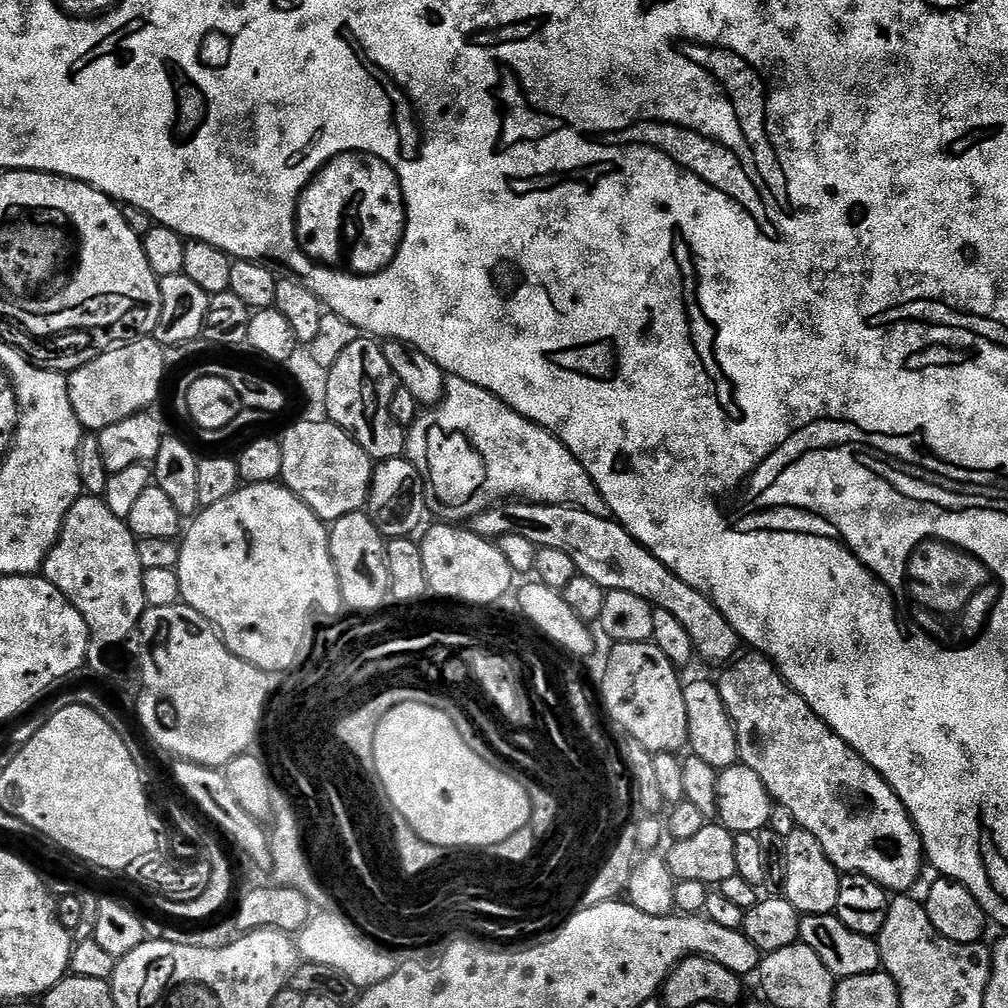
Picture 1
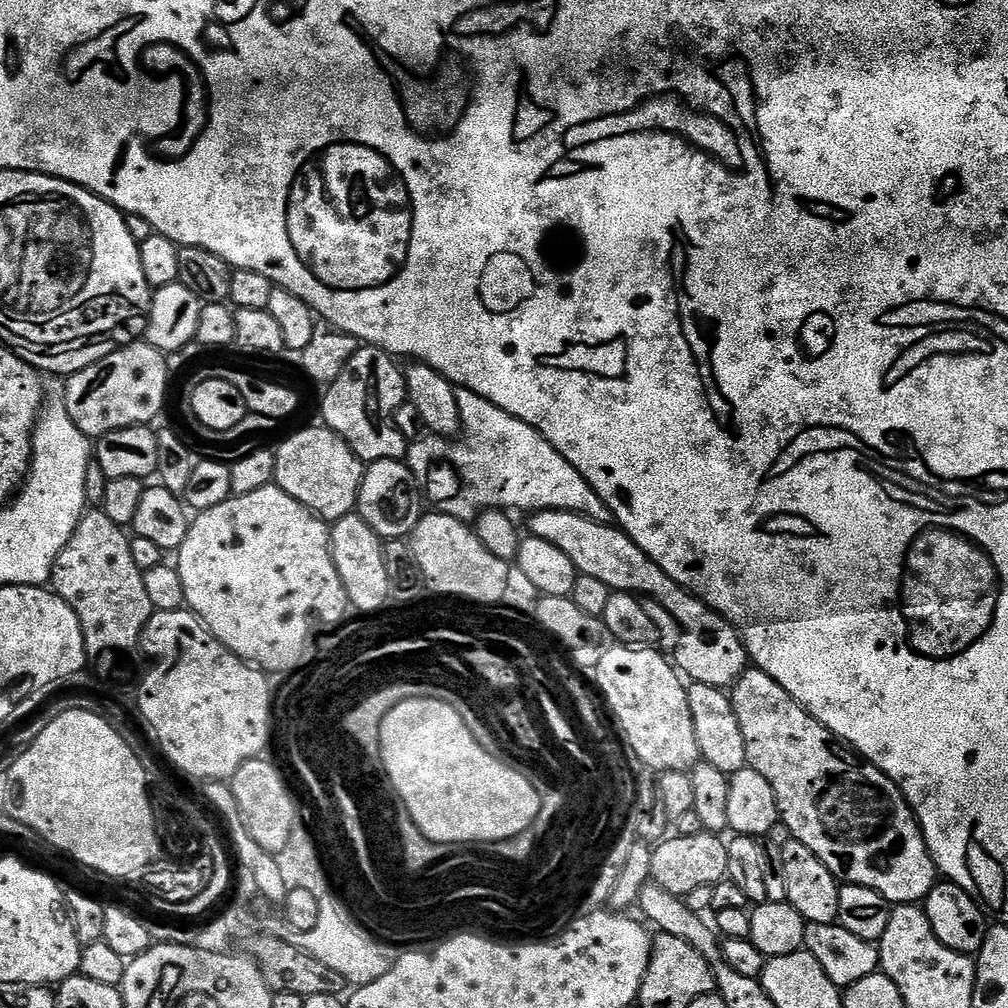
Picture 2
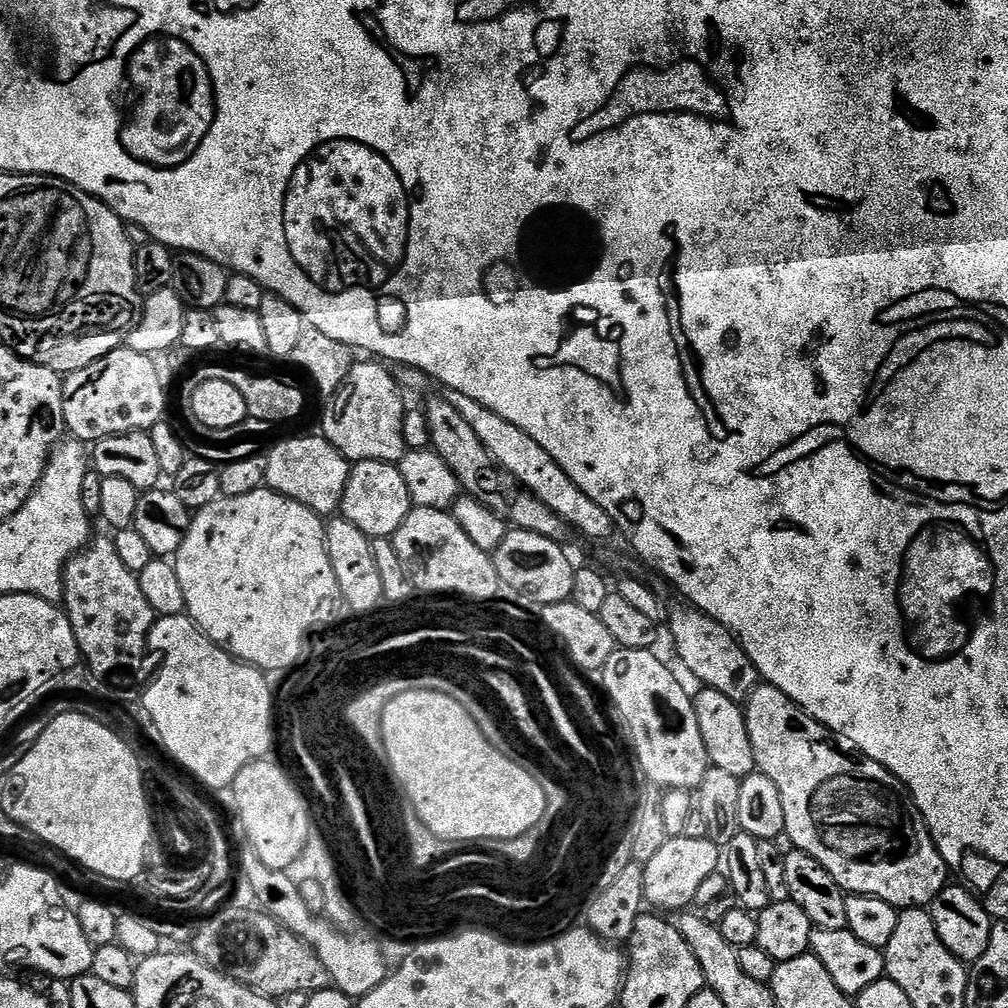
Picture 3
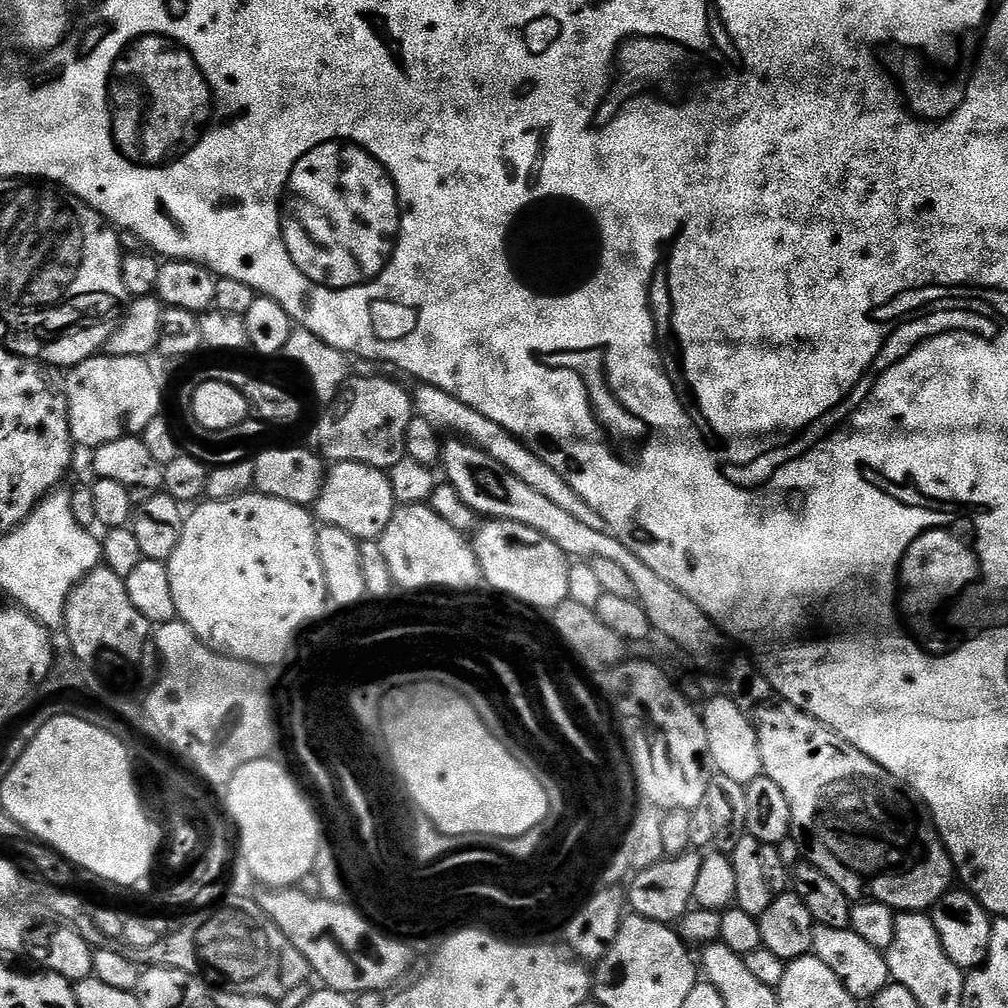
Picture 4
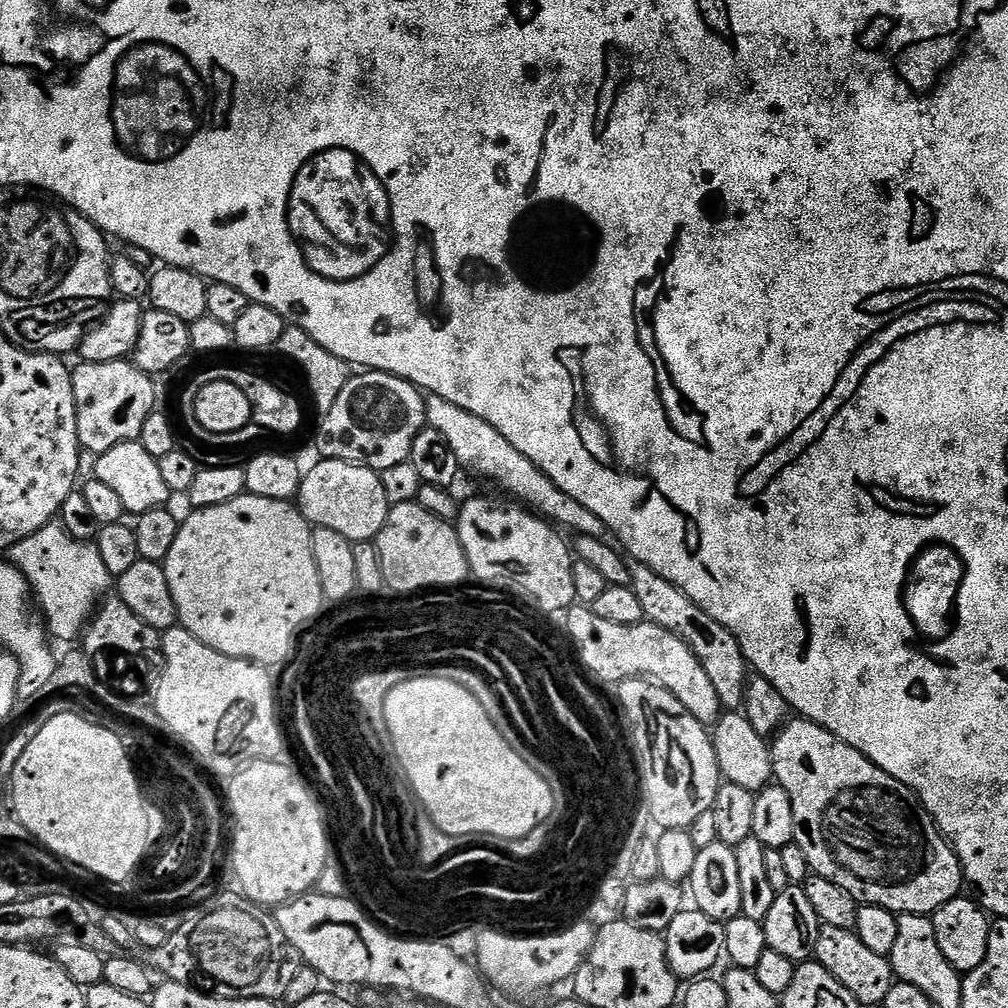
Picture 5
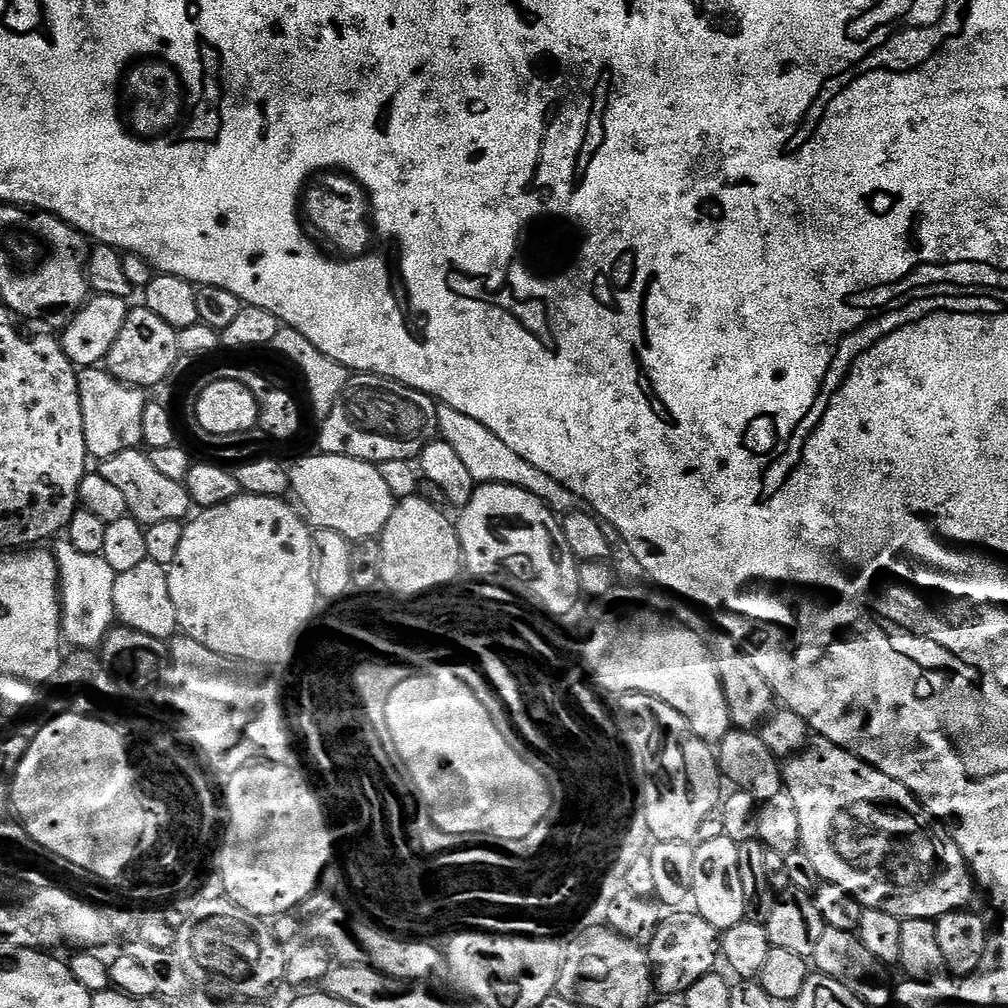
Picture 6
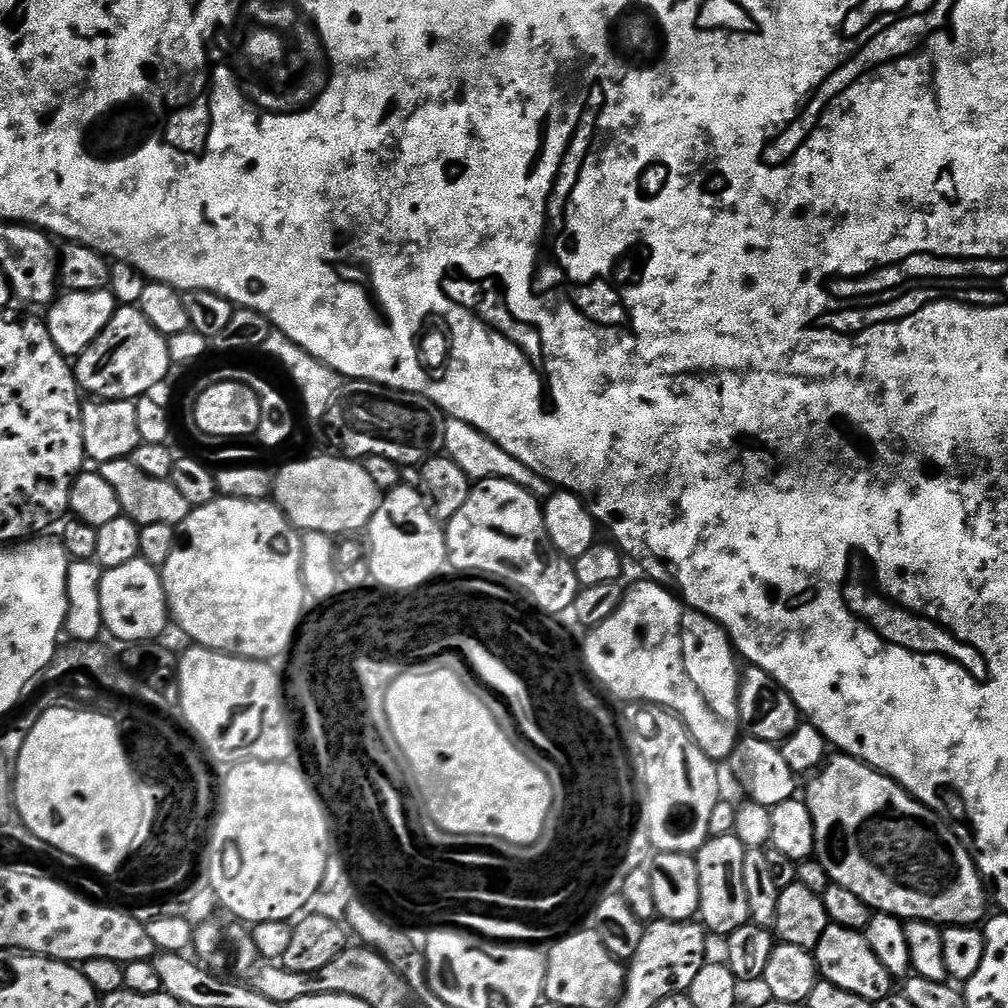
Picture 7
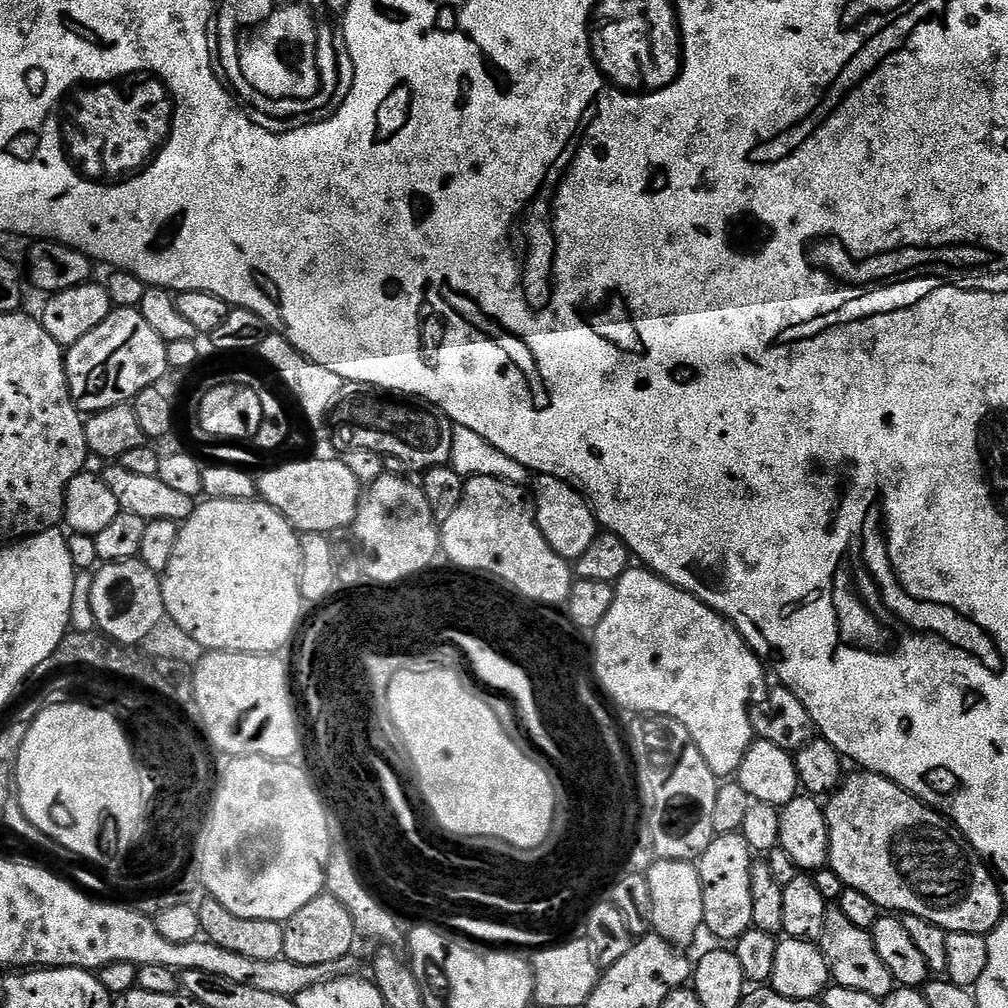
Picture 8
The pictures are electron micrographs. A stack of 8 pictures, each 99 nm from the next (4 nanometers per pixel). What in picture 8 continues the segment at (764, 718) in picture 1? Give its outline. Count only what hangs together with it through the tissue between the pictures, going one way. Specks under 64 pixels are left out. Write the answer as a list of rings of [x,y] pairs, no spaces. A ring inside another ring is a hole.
[[[856,770],[853,776],[845,775],[840,787],[827,797],[824,817],[828,823],[828,833],[830,834],[827,867],[841,879],[845,888],[862,890],[862,894],[866,894],[866,898],[870,898],[870,902],[874,902],[882,910],[887,910],[892,914],[926,918],[930,922],[934,922],[934,926],[943,928],[947,933],[965,932],[979,936],[992,932],[1000,925],[1001,920],[1005,919],[1004,904],[1006,904],[1006,900],[1000,895],[1000,884],[997,877],[990,871],[989,865],[972,851],[972,845],[965,840],[963,834],[951,820],[941,816],[935,808],[929,808],[928,805],[923,804],[918,797],[911,796],[908,791],[897,786],[894,781],[867,770]]]

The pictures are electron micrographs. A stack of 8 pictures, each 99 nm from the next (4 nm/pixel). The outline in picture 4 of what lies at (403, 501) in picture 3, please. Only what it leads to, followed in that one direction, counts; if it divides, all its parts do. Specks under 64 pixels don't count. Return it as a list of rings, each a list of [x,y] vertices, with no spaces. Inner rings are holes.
[[[336,462],[327,469],[314,516],[321,525],[338,526],[355,540],[379,540],[397,507],[387,471],[358,462]]]

